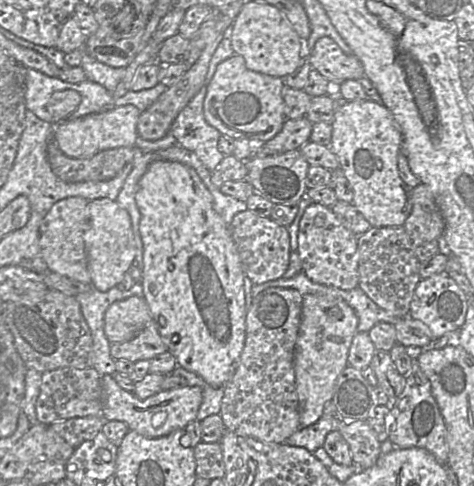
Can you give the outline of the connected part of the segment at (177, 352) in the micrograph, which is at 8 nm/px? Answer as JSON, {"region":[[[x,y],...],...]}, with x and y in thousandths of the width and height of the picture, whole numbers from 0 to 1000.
{"region":[[[327,329],[319,333],[291,374],[285,403],[287,422],[295,436],[293,477],[302,498],[302,551],[300,595],[302,613],[327,665],[333,683],[350,706],[354,722],[369,735],[376,753],[422,774],[435,788],[449,796],[475,794],[489,778],[504,747],[519,695],[519,630],[515,603],[515,560],[508,545],[504,521],[485,479],[485,463],[479,463],[468,447],[454,434],[449,405],[435,387],[414,352],[378,333]]]}

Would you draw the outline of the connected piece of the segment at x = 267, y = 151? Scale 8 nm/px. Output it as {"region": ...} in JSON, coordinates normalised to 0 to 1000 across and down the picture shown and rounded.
{"region":[[[646,239],[627,245],[603,245],[595,265],[574,286],[538,298],[544,319],[586,319],[633,305],[650,290],[658,257]]]}

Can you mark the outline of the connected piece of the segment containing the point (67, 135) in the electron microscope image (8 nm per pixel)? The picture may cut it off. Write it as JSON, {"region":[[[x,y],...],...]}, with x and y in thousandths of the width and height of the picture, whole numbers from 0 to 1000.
{"region":[[[259,216],[158,245],[139,245],[116,255],[112,282],[122,305],[139,321],[160,327],[186,327],[217,309],[285,300],[295,235],[297,228],[283,216]]]}

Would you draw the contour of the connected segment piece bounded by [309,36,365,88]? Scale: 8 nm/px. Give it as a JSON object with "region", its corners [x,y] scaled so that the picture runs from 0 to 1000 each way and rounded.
{"region":[[[696,76],[673,78],[652,117],[658,140],[692,163],[700,181],[728,165],[757,165],[770,156],[755,119],[726,109]]]}

